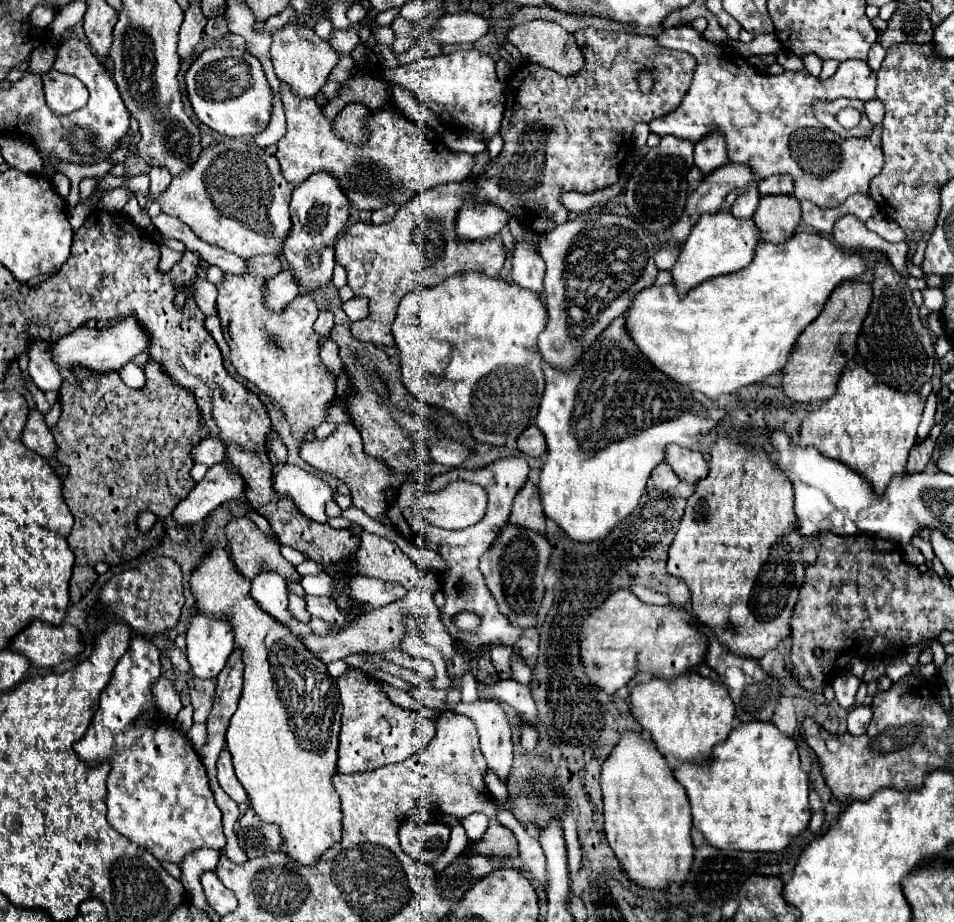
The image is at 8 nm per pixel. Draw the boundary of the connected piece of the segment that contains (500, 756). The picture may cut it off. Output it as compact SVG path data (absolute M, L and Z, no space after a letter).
M478 699L472 705L458 703L452 711L470 717L480 735L480 749L488 763L488 769L494 771L502 781L508 781L512 769L512 739L510 727L504 709L494 699Z

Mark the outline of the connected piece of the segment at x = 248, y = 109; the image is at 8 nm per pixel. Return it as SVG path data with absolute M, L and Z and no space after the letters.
M222 47L206 49L186 71L186 85L196 117L220 135L254 137L270 121L274 93L262 63L248 51Z

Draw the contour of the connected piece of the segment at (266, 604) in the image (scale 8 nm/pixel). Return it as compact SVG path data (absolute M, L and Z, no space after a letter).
M260 569L260 573L252 581L250 595L258 601L258 605L266 613L270 613L274 619L284 623L294 635L304 637L304 635L316 633L316 627L304 625L288 613L286 609L288 607L288 587L286 587L284 577L280 577L278 573L272 573L270 569Z

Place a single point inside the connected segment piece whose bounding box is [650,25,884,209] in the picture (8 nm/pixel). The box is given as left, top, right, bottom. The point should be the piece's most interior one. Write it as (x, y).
(726, 92)

